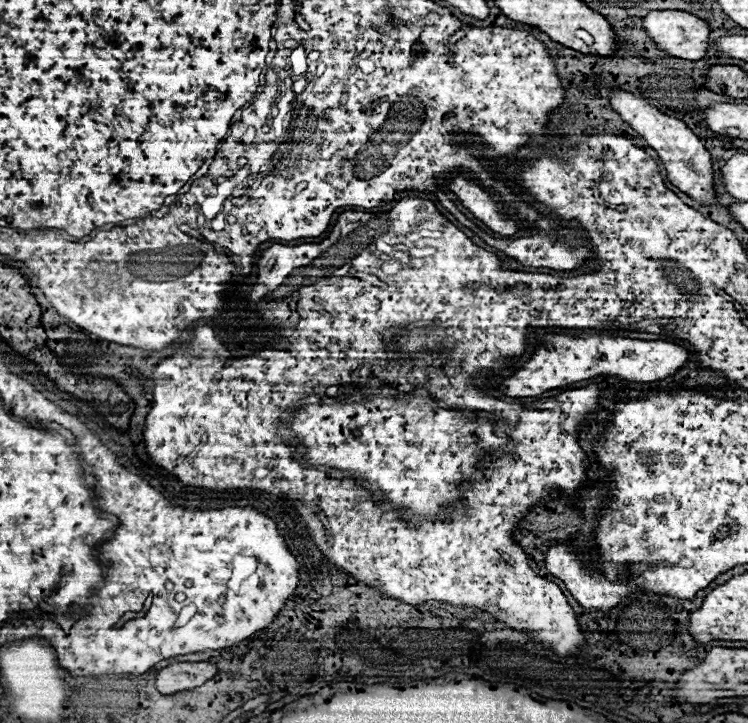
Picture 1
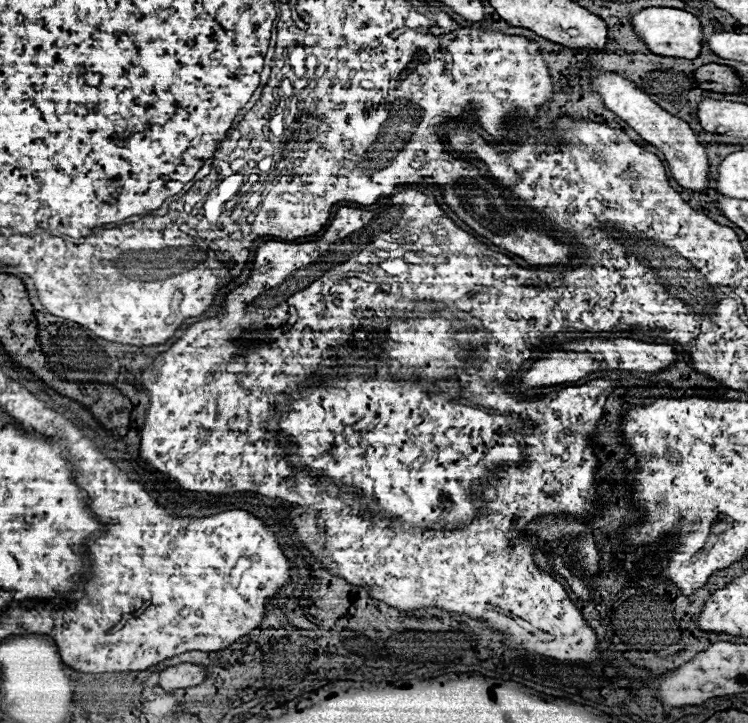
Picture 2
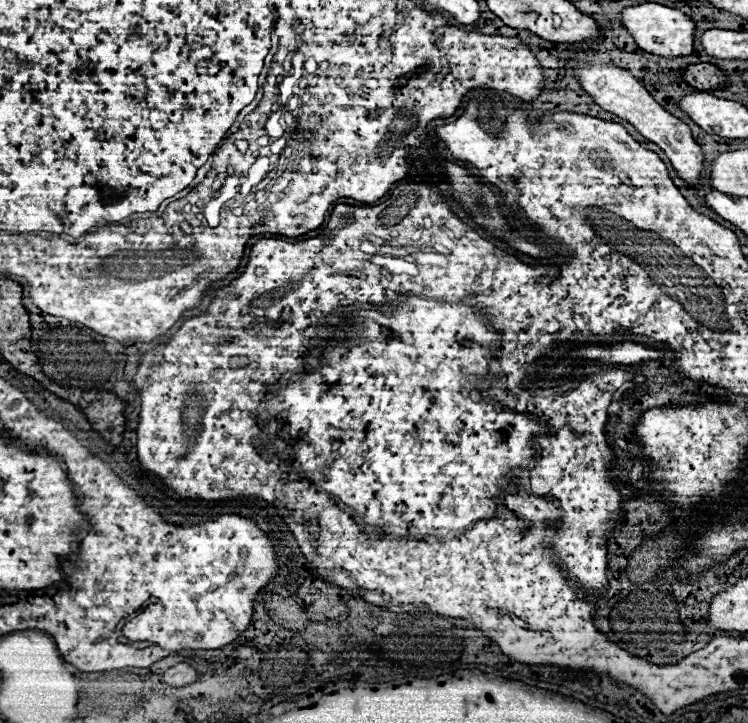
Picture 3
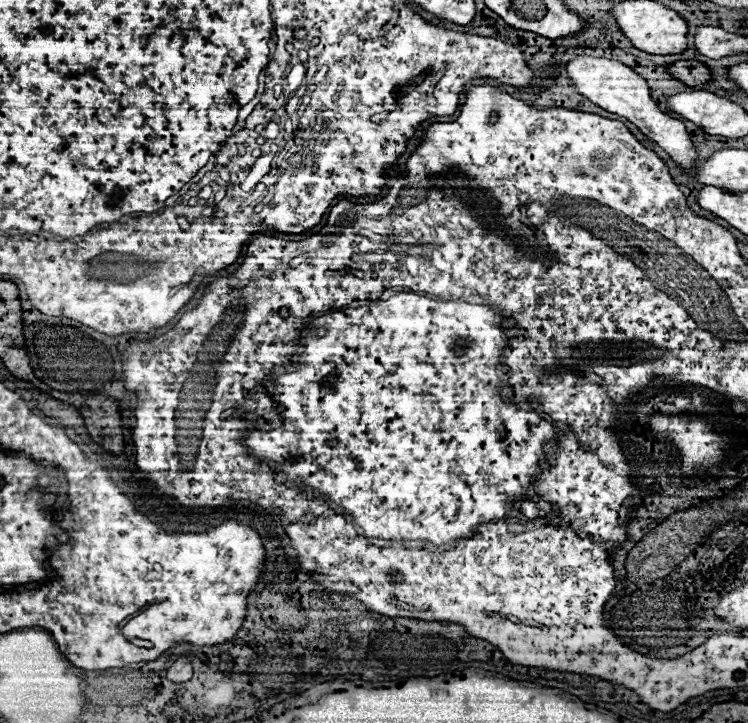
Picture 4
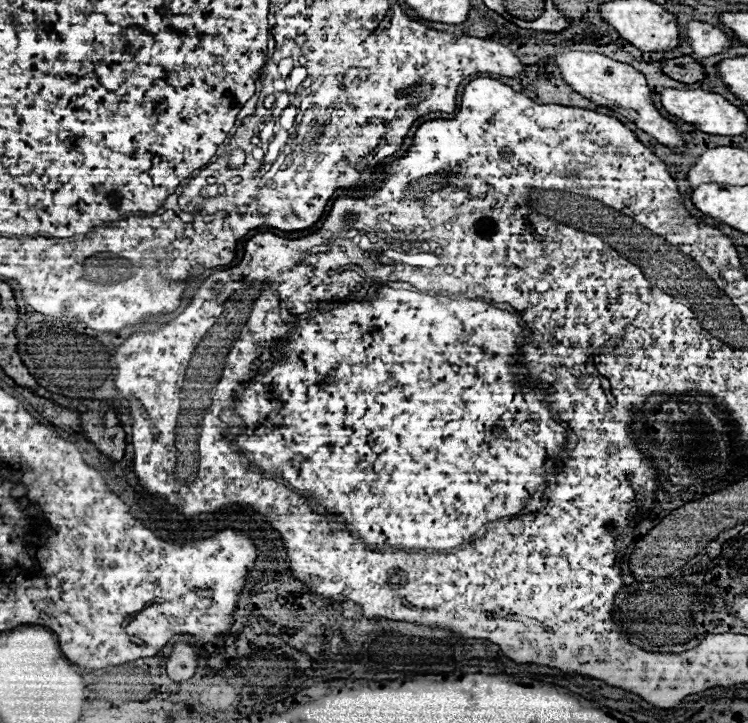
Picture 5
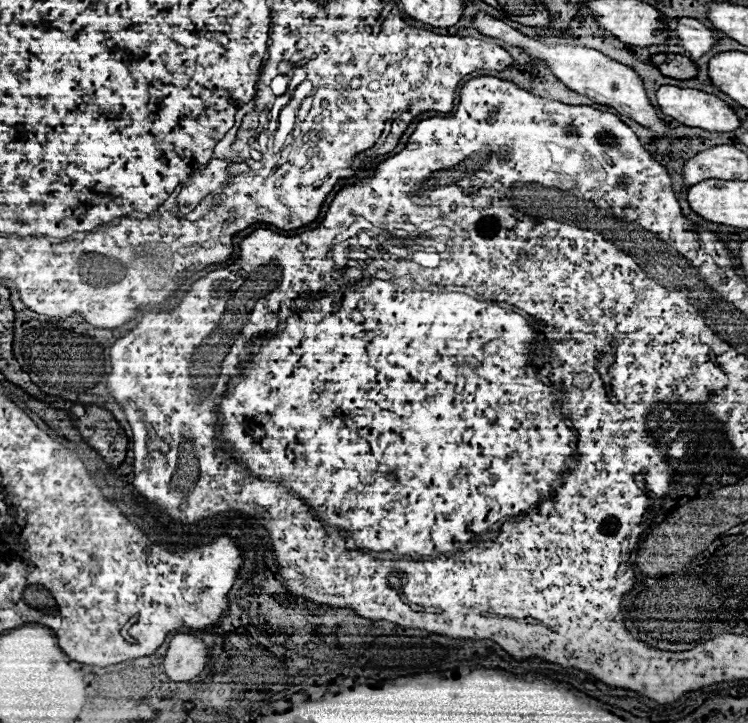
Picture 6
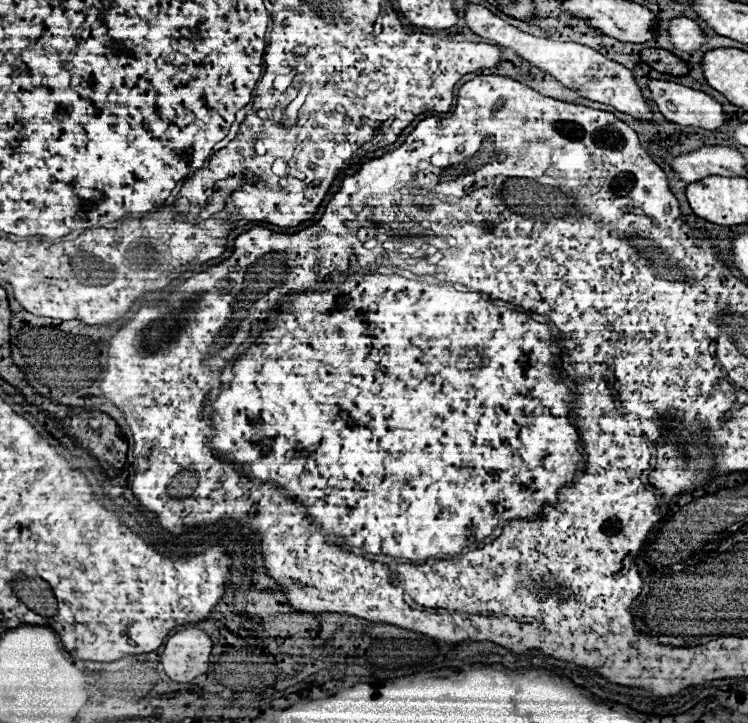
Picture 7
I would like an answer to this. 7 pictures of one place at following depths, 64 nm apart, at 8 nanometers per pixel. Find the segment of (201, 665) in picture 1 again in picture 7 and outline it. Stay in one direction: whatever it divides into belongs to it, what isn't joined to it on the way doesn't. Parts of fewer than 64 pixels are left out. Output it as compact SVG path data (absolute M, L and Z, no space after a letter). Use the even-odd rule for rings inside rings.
M188 628L168 638L162 666L174 682L192 682L208 670L212 642L204 630Z

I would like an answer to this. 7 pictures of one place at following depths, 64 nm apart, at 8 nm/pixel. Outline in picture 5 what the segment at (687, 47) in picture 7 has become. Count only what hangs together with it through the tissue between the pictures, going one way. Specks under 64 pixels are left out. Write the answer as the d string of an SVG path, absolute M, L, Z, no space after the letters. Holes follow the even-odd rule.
M690 22L684 26L684 32L694 48L694 58L708 58L726 52L732 46L732 40L726 32L704 22Z

